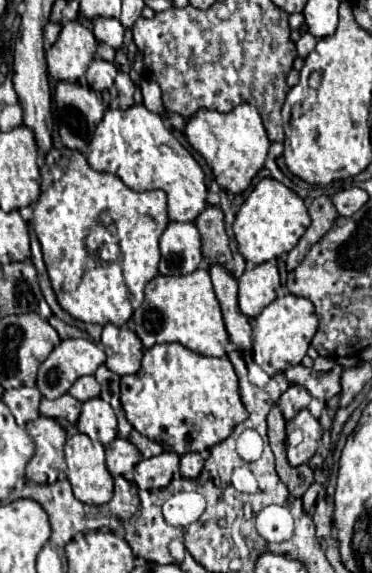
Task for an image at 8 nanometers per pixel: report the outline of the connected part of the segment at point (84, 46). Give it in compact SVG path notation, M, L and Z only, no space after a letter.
M78 21L64 23L56 43L46 51L48 73L58 81L78 81L94 59L96 47L98 41L90 29Z

